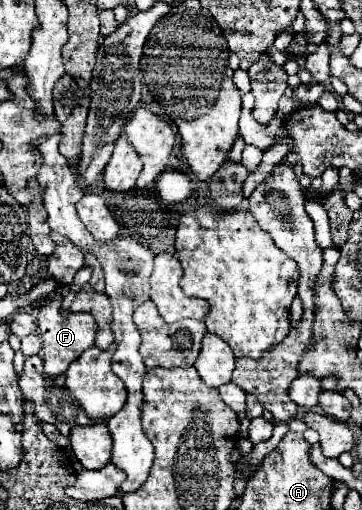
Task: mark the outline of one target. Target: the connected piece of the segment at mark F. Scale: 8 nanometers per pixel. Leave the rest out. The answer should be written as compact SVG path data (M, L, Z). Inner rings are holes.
M56 295L54 299L48 299L42 305L40 315L36 319L40 337L42 337L44 371L48 375L60 375L60 373L64 373L72 361L76 361L88 347L94 345L96 333L98 333L98 327L96 327L96 321L92 319L92 315L88 315L88 313L72 313L72 315L64 317L62 309L60 309L60 303L62 303L60 295Z

